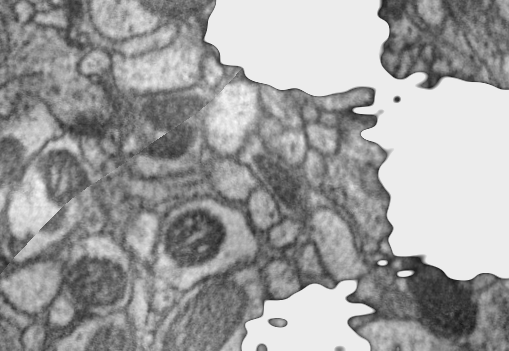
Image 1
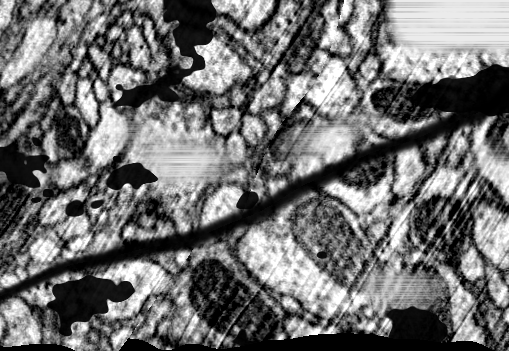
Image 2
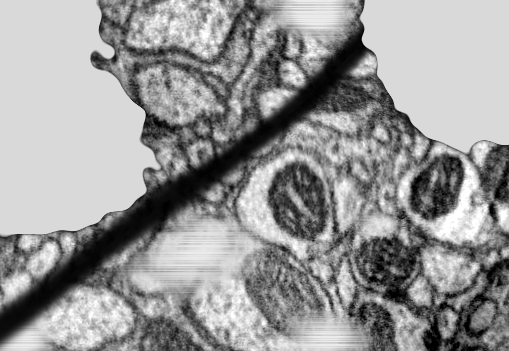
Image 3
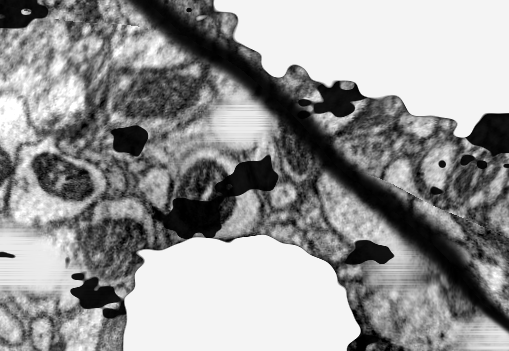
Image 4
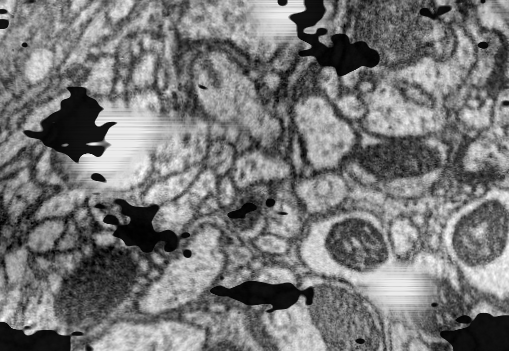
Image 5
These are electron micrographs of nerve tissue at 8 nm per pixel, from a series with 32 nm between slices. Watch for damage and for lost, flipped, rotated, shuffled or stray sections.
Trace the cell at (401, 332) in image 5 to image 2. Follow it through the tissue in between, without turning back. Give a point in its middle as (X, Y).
(399, 241)

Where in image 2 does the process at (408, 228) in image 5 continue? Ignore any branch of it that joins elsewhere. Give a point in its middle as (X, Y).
(410, 168)

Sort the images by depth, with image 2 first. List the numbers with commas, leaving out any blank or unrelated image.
2, 1, 3, 4, 5

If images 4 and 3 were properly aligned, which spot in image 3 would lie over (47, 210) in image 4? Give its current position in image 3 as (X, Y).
(454, 233)

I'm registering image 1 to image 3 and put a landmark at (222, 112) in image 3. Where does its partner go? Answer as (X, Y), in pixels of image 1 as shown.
(288, 103)

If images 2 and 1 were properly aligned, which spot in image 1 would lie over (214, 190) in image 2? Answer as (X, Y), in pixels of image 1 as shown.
(340, 213)

